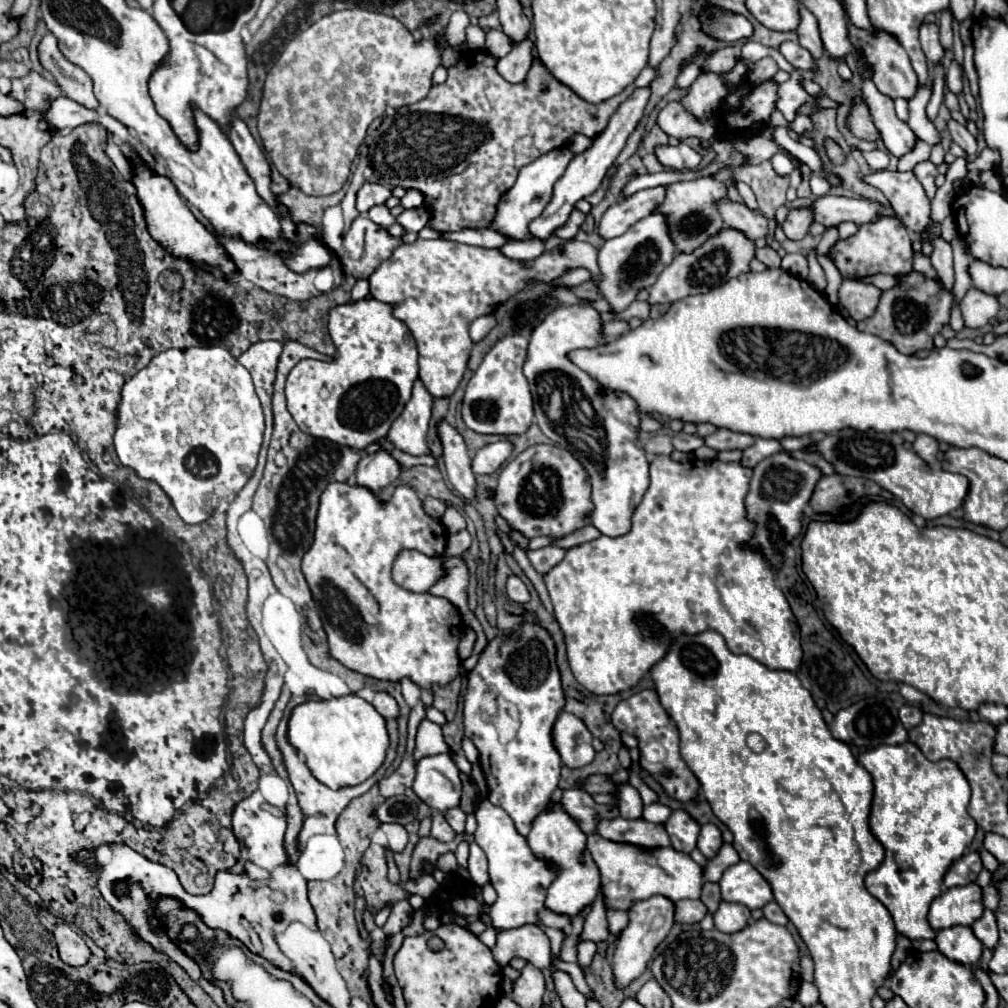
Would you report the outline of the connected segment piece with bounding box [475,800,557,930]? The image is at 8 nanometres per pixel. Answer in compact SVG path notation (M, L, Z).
M481 800L481 804L475 810L475 816L475 842L481 846L489 860L491 886L497 892L497 902L491 906L489 912L489 916L493 918L493 926L509 930L519 928L523 924L537 924L537 912L543 908L547 888L557 876L557 870L533 856L531 848L527 846L527 840L515 830L513 820L503 808L491 804L489 800Z

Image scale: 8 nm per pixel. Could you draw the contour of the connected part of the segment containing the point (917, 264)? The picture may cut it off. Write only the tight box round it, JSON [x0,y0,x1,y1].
[913,236,939,280]

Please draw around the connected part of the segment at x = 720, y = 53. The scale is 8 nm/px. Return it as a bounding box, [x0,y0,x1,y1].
[703,46,741,72]

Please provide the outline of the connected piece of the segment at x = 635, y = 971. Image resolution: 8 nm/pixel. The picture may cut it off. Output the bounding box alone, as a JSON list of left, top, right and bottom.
[611,896,675,990]

